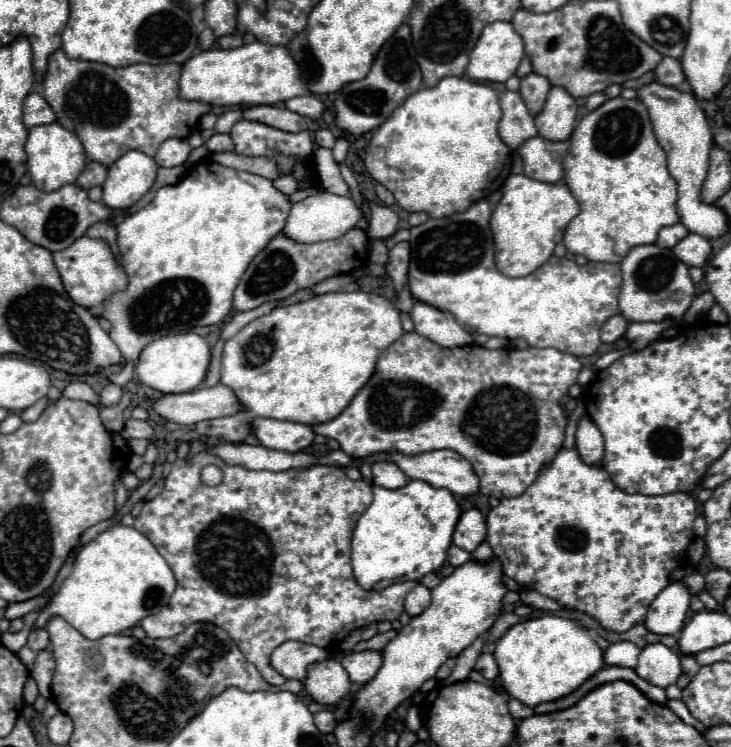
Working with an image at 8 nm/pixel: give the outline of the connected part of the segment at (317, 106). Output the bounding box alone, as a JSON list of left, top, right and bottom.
[285,96,325,120]

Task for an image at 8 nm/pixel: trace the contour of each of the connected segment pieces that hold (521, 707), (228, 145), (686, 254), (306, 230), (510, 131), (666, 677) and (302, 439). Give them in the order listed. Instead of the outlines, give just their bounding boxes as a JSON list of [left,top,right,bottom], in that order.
[[509,698,535,720],[205,134,233,152],[673,234,711,266],[283,190,361,244],[499,90,537,150],[635,644,681,688],[253,418,315,452]]

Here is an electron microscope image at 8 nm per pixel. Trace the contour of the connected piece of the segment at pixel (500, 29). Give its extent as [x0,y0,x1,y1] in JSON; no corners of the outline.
[465,22,525,82]

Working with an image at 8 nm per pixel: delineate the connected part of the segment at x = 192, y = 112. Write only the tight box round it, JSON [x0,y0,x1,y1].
[43,50,211,168]

